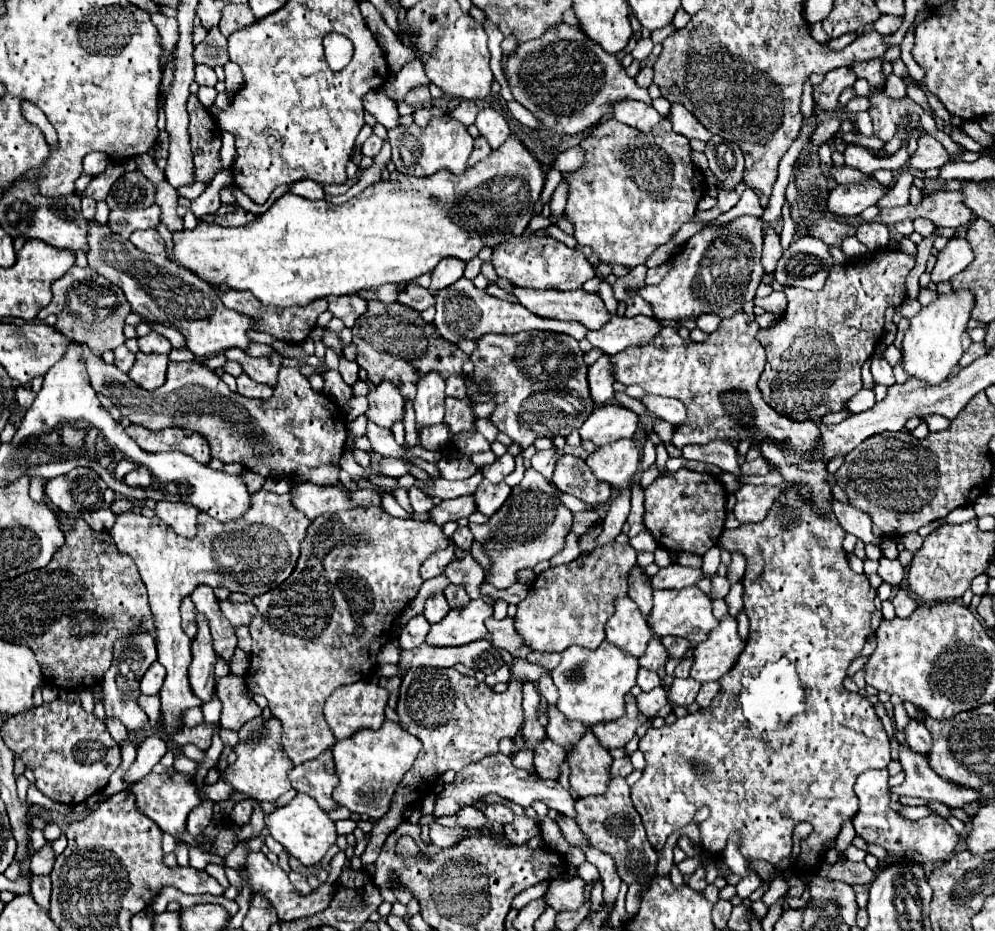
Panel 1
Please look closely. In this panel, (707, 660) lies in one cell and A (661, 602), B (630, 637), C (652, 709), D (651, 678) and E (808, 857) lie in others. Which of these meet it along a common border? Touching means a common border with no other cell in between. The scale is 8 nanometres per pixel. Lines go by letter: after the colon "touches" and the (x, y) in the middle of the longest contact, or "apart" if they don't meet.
A: touches (709, 632)
B: apart
C: apart
D: apart
E: touches (734, 663)

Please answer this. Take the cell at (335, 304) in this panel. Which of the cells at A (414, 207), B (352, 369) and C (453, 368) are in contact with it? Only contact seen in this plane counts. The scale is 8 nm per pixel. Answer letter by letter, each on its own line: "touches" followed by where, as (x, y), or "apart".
A: touches (341, 295)
B: apart
C: touches (361, 316)

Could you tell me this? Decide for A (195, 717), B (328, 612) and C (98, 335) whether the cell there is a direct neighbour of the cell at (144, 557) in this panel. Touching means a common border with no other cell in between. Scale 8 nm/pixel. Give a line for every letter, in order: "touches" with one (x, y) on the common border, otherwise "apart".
A: touches (187, 710)
B: touches (294, 565)
C: apart

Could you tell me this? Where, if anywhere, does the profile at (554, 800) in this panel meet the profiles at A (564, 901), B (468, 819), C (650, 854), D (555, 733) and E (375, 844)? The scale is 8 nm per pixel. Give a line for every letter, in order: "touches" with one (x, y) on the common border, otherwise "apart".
A: apart
B: touches (463, 808)
C: touches (575, 809)
D: apart
E: touches (478, 761)

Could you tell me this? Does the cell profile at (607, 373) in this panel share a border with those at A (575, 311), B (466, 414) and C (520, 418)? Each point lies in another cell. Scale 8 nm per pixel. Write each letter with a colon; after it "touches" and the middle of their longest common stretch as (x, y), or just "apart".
A: apart
B: apart
C: touches (589, 388)

